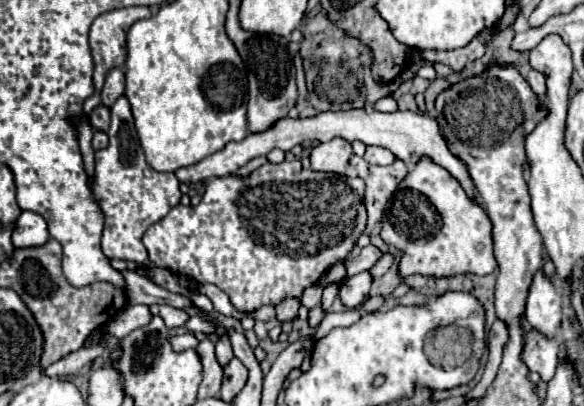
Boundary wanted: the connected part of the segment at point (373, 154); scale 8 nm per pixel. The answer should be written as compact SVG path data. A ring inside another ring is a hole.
M368 145L366 147L366 153L364 153L364 159L368 163L376 163L376 165L390 165L396 157L392 155L392 151L384 149L384 147L376 147L376 145Z

